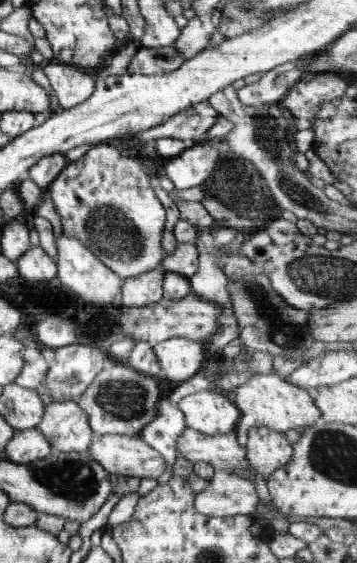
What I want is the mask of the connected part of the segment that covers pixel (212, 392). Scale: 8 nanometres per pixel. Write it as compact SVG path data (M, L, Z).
M215 388L187 395L176 405L185 415L188 428L209 436L236 429L241 417L232 397Z

